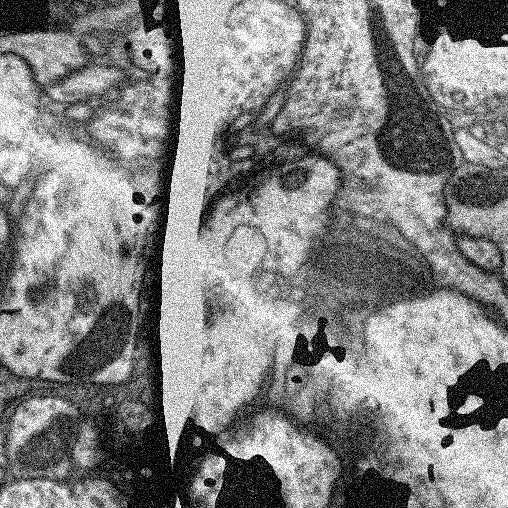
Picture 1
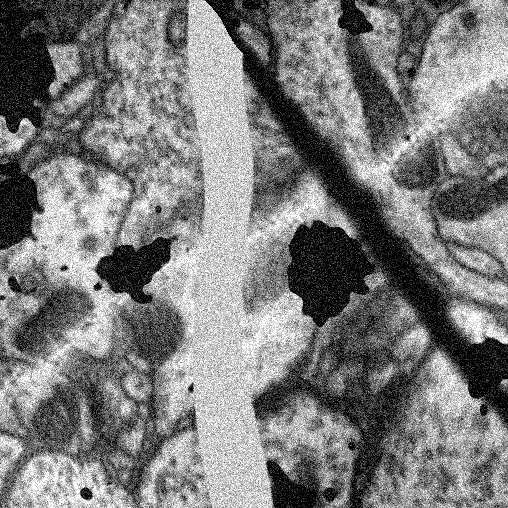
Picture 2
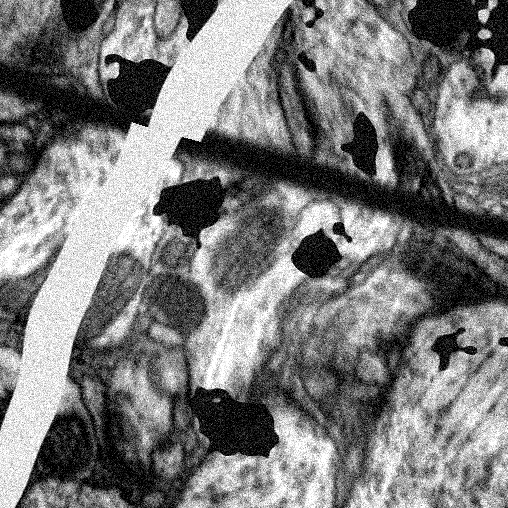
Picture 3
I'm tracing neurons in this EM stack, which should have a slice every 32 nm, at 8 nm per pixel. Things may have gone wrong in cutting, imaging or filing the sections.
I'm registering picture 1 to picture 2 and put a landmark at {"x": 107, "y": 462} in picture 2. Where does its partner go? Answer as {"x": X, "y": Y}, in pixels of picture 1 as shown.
{"x": 121, "y": 481}

